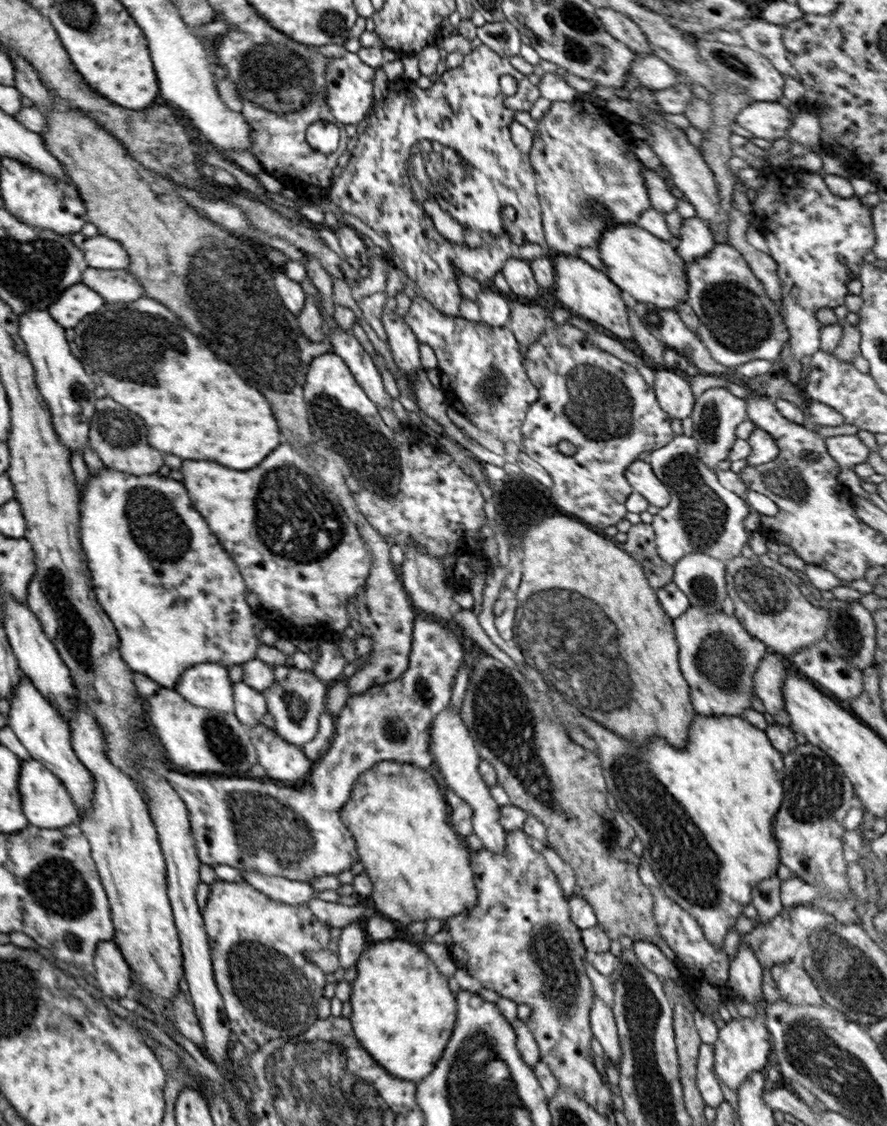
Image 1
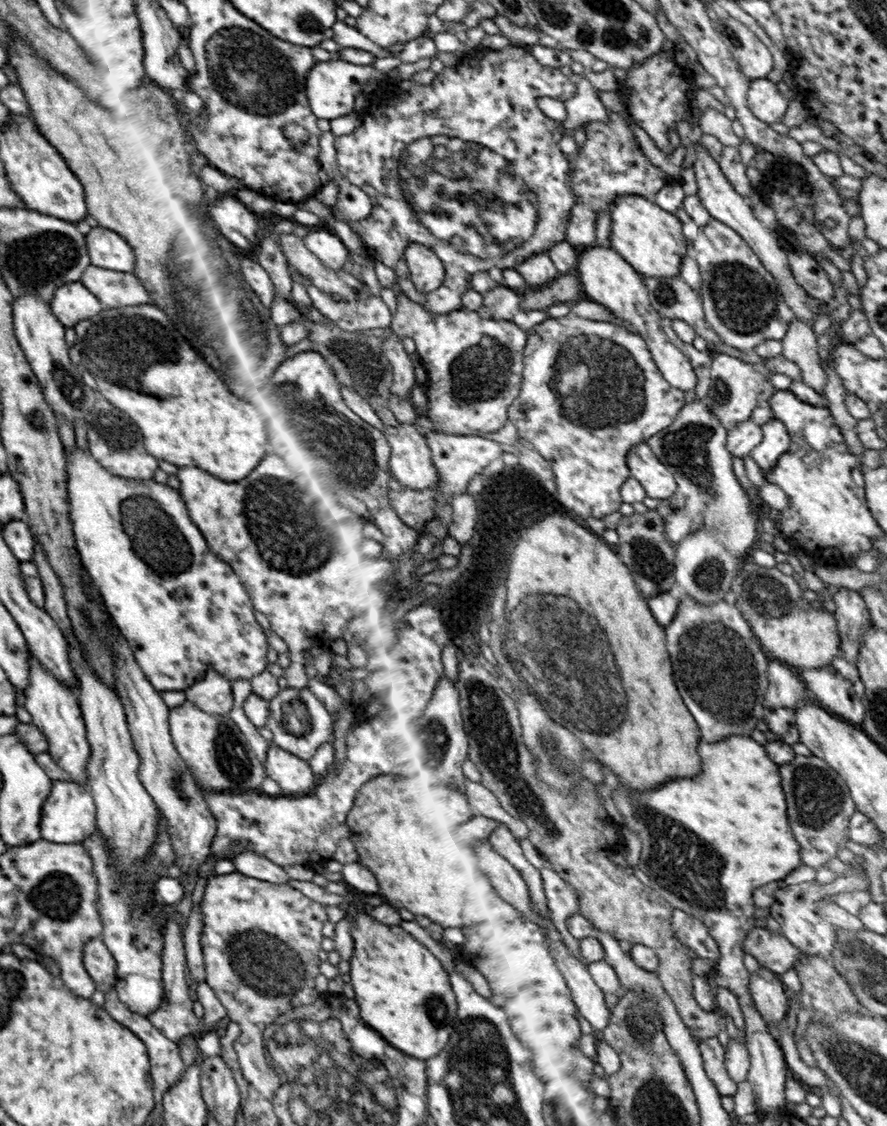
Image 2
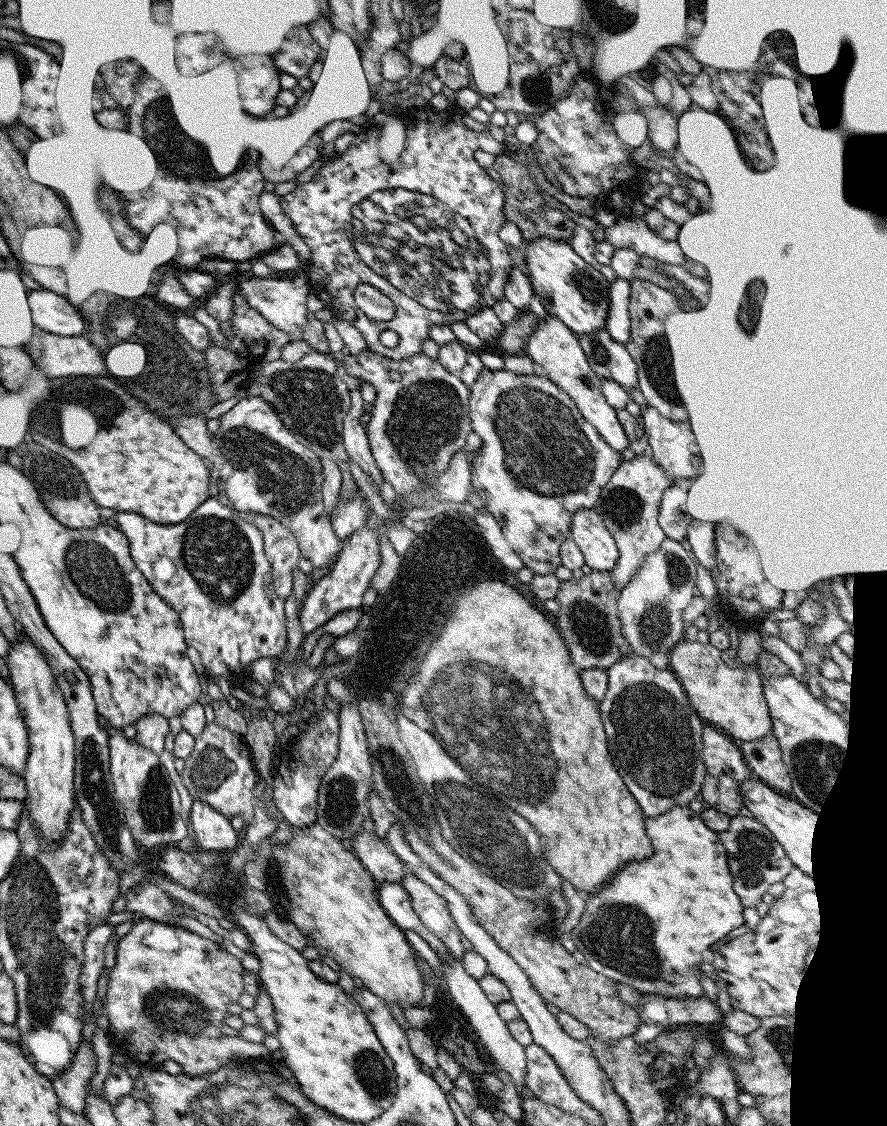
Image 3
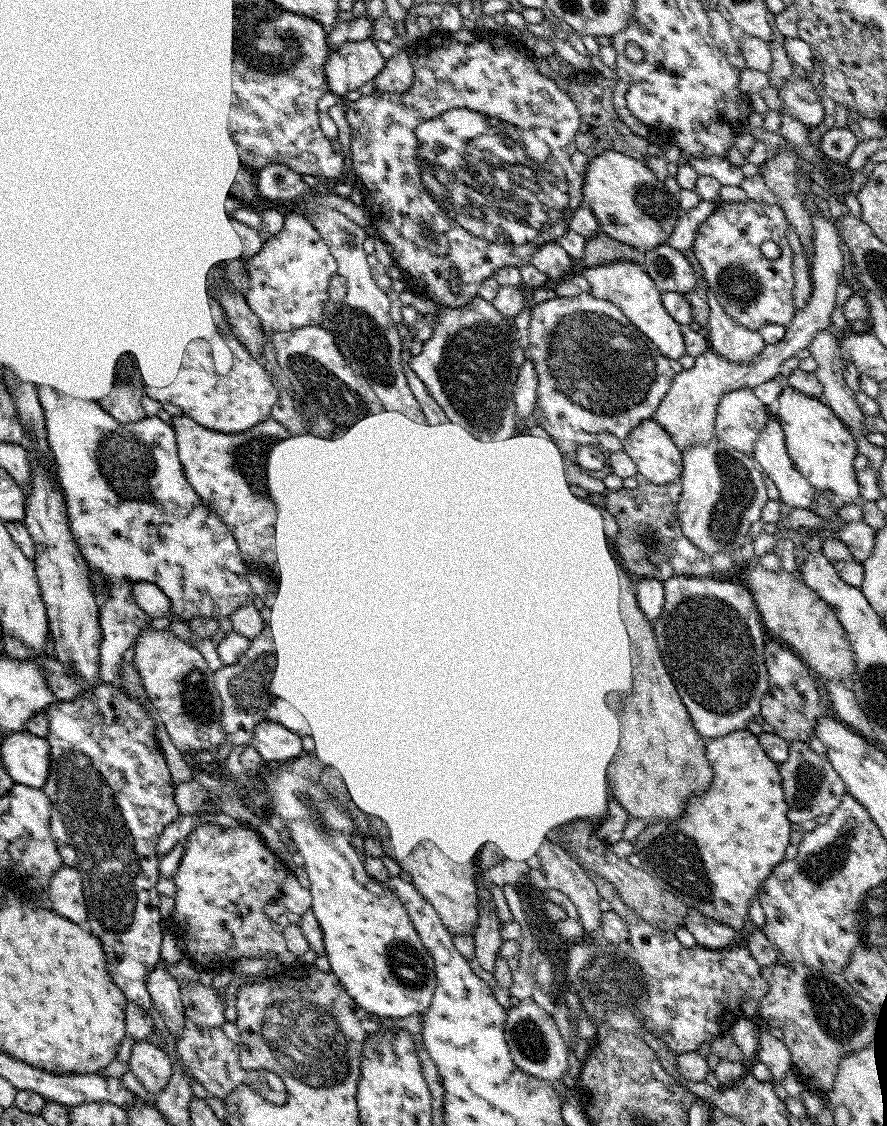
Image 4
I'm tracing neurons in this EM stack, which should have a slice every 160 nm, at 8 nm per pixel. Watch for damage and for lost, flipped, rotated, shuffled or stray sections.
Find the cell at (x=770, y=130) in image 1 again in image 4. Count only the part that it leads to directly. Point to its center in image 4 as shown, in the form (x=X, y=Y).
(x=810, y=113)

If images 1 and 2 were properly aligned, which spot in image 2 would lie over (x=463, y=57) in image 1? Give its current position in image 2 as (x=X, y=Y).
(x=480, y=55)

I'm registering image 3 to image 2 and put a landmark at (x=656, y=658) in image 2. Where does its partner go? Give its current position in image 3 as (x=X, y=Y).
(x=595, y=729)

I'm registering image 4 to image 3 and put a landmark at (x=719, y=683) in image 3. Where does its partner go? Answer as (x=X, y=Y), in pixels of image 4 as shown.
(x=788, y=600)

